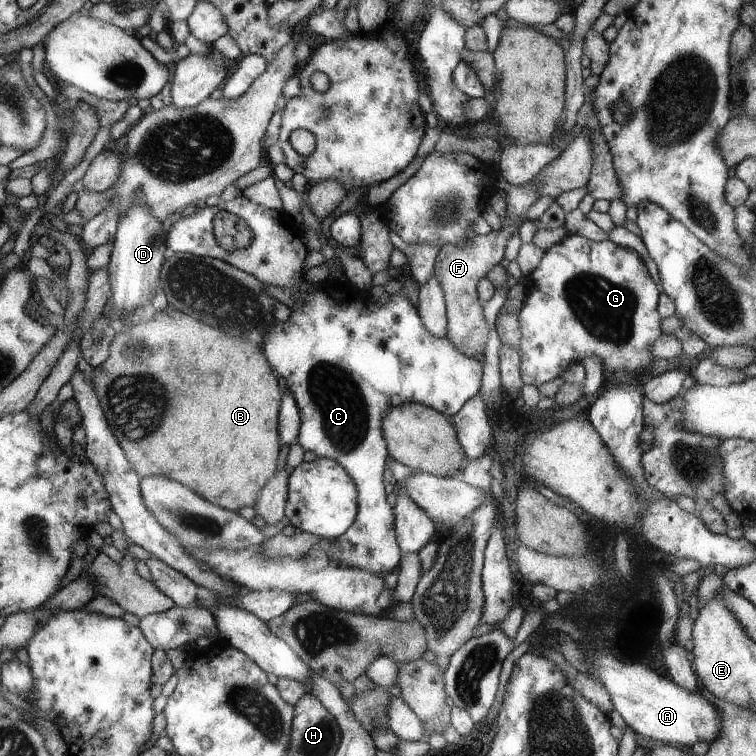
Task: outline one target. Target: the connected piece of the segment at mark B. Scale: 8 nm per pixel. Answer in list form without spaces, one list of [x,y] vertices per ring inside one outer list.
[[[170,305],[164,311],[155,310],[154,314],[155,316],[149,321],[144,319],[137,326],[124,326],[115,335],[106,362],[92,372],[91,380],[96,395],[114,437],[118,440],[119,446],[123,448],[132,469],[141,479],[158,476],[174,480],[207,502],[229,512],[238,513],[244,507],[254,508],[260,500],[262,488],[266,487],[266,484],[273,479],[277,472],[278,456],[282,446],[280,440],[280,398],[282,398],[282,392],[278,388],[278,378],[276,378],[264,350],[241,337],[224,333],[224,330],[219,327],[212,327],[204,324],[204,321],[195,320]]]

